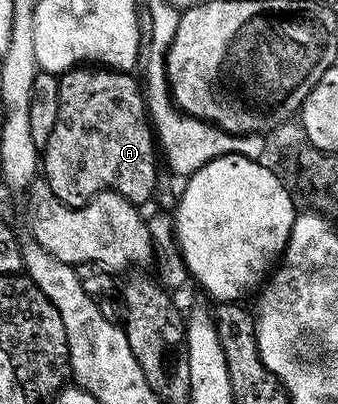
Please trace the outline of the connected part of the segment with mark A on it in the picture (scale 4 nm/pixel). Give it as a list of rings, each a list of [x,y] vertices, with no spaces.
[[[75,68],[66,71],[58,78],[58,87],[60,88],[60,112],[56,116],[56,128],[52,128],[52,136],[48,136],[48,144],[40,154],[40,170],[44,175],[47,184],[52,188],[52,192],[65,202],[67,206],[82,206],[90,198],[104,190],[111,190],[112,193],[118,193],[127,198],[128,201],[141,204],[146,202],[154,194],[154,189],[158,186],[158,162],[160,166],[160,154],[156,149],[155,131],[152,129],[151,119],[146,119],[146,102],[142,99],[142,90],[138,87],[138,82],[134,79],[135,75],[130,72],[112,70],[109,68]]]

